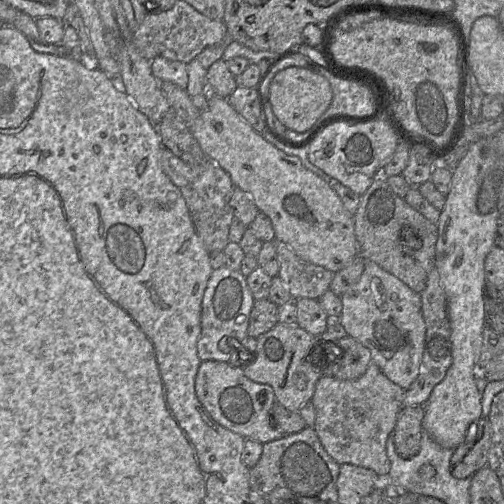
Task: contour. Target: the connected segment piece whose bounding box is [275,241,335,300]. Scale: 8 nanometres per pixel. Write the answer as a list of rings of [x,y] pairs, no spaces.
[[[275,242],[278,277],[286,285],[292,299],[318,300],[330,288],[335,273],[301,259],[284,242]]]

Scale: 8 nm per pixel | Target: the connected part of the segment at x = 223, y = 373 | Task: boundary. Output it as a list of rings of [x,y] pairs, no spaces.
[[[202,361],[195,378],[195,392],[215,422],[245,439],[265,444],[286,436],[275,428],[271,418],[271,409],[276,401],[273,388],[248,379],[243,368],[232,367],[228,362]]]

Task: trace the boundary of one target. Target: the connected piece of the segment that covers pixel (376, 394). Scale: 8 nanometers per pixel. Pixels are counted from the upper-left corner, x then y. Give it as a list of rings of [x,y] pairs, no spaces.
[[[373,362],[357,379],[321,376],[311,403],[316,411],[313,428],[325,451],[340,465],[352,464],[368,468],[380,478],[387,477],[390,461],[386,453],[386,441],[403,408],[404,393],[405,390],[389,380]]]

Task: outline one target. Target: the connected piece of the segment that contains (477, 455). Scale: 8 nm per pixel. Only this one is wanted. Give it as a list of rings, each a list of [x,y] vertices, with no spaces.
[[[488,418],[477,421],[477,435],[473,442],[464,442],[454,449],[450,459],[451,474],[457,479],[471,478],[475,472],[488,466],[491,445],[491,427]]]

